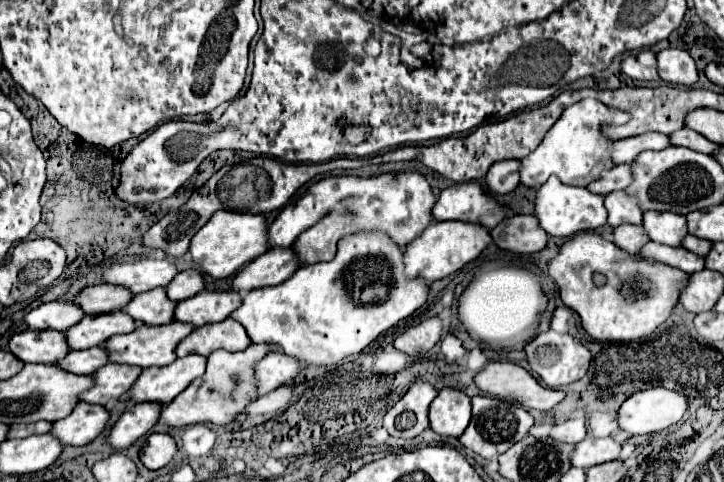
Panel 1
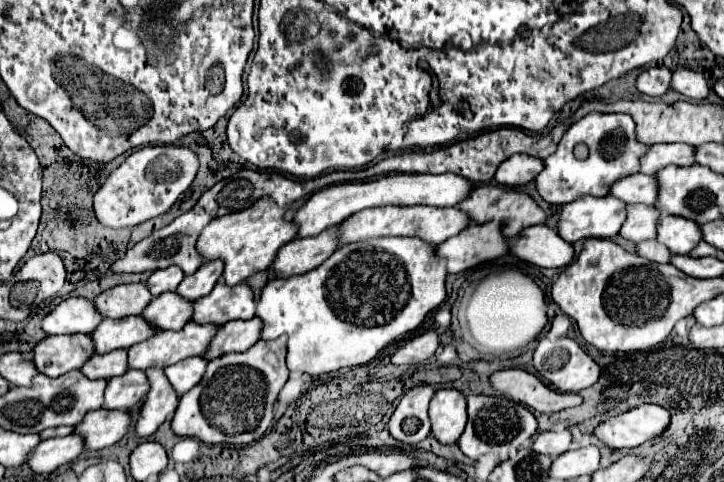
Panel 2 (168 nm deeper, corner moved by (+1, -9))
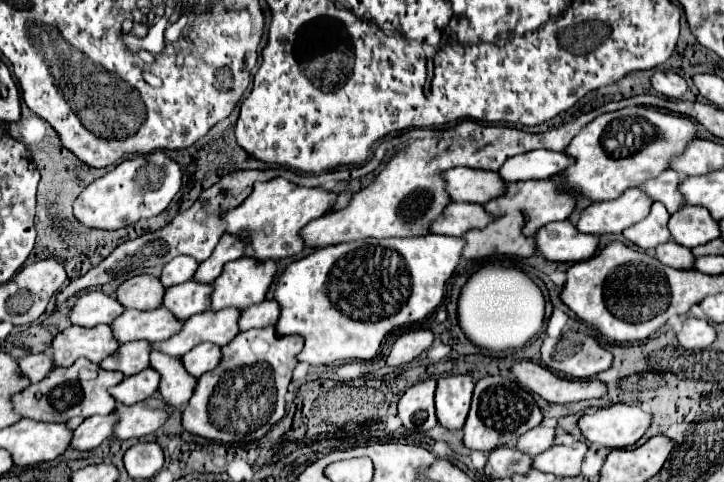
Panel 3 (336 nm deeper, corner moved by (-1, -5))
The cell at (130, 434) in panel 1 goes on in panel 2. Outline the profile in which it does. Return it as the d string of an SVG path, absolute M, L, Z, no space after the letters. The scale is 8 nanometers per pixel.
M146 369L150 391L136 421L136 437L150 437L166 419L170 419L178 405L178 395L170 387L162 369Z

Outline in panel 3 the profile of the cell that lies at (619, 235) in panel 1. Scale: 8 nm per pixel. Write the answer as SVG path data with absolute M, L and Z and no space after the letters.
M668 241L656 247L656 257L658 261L662 261L664 265L670 265L674 269L692 269L694 267L694 255L690 249Z

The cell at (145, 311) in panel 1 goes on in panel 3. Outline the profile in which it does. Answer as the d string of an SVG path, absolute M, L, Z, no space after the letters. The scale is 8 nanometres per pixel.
M190 279L182 285L174 285L166 289L164 307L170 309L180 321L210 309L210 293L214 291L212 285L200 285L198 281Z

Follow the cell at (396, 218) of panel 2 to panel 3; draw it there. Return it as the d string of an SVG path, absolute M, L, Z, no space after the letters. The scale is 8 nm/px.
M450 203L444 209L444 215L432 223L430 231L462 237L470 229L484 229L490 221L494 221L494 217L478 203Z

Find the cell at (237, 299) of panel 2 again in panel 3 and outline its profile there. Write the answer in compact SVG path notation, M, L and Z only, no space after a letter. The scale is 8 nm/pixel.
M240 257L224 265L222 275L214 281L212 309L236 307L248 309L250 305L266 299L266 293L276 277L276 261L254 261Z

